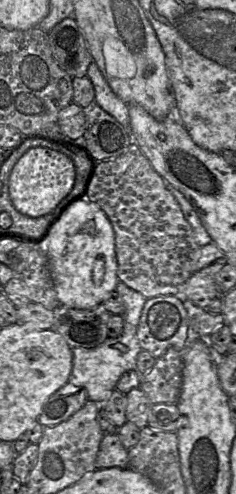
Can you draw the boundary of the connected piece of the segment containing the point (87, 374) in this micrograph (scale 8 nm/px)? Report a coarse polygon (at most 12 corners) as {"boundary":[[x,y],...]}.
{"boundary":[[120,280],[122,334],[72,348],[69,382],[100,406],[136,370],[147,298]]}

